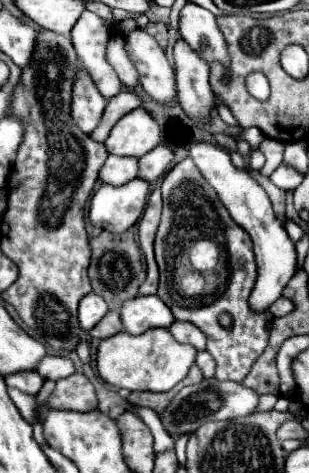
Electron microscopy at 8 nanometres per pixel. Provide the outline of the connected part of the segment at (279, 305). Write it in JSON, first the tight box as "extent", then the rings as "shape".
{"extent":[268,297,292,317],"shape":[[[280,297],[280,299],[276,299],[276,303],[272,303],[272,307],[270,307],[268,311],[270,311],[274,317],[284,317],[284,315],[288,315],[288,311],[292,311],[292,301]]]}

